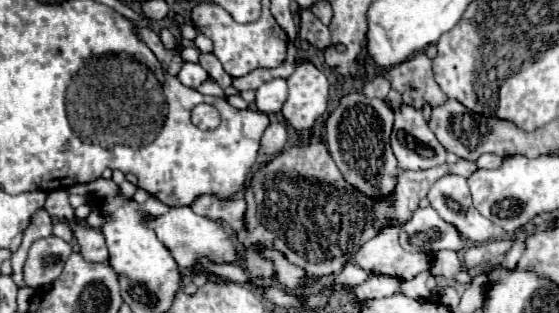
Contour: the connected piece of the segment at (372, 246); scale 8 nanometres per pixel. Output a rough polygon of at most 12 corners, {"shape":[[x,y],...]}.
{"shape":[[384,227],[354,255],[372,273],[414,279],[430,269],[424,253],[406,253],[400,227]]}

